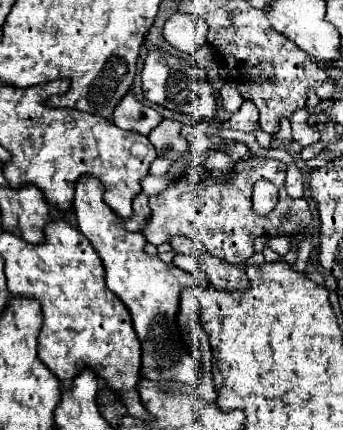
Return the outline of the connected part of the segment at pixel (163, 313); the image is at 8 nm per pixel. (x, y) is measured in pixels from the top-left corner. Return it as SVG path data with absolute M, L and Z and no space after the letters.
M82 175L76 181L74 193L74 213L78 221L78 229L92 243L96 253L100 255L106 267L106 287L120 297L120 301L130 309L134 331L142 343L142 375L148 379L172 379L190 385L198 385L212 369L212 357L208 355L206 373L202 363L198 365L186 353L186 349L178 347L178 335L174 329L174 317L180 303L180 289L186 285L208 285L208 281L200 275L192 275L184 269L178 269L174 263L164 263L158 255L148 255L144 247L148 245L142 233L126 231L124 221L104 203L104 185L92 177Z

